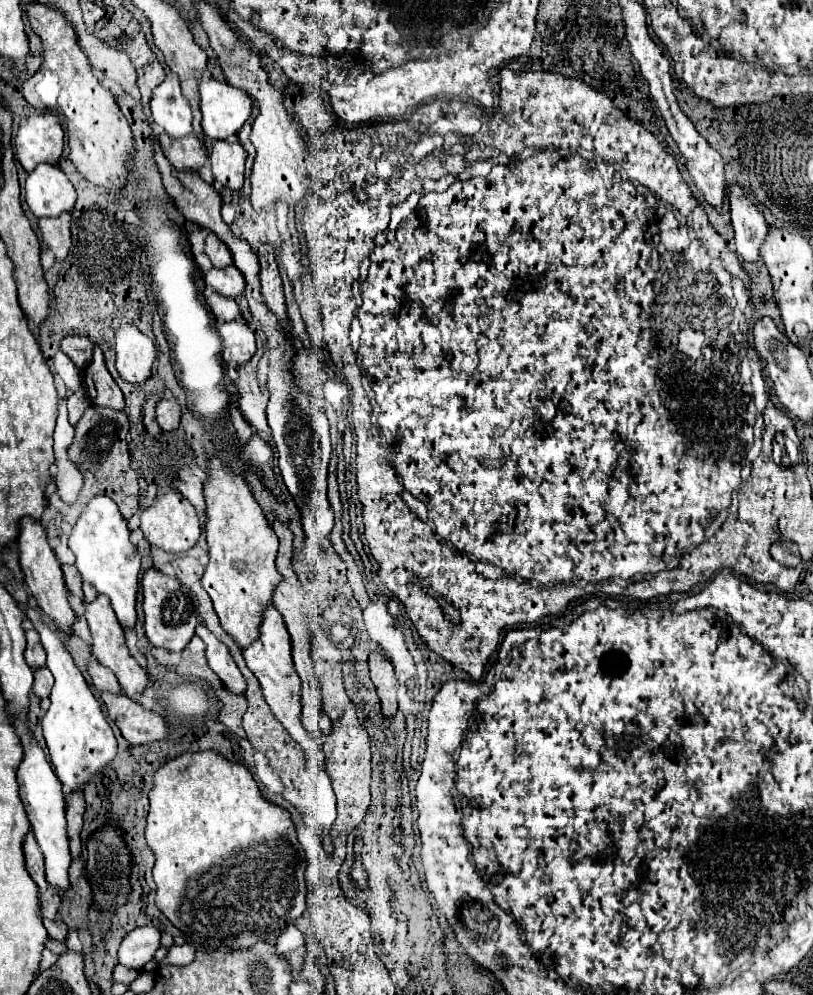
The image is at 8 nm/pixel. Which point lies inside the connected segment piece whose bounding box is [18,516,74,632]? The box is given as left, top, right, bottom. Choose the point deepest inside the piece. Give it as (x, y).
(42, 573)

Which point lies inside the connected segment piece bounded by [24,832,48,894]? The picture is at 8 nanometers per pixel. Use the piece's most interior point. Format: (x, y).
(34, 860)

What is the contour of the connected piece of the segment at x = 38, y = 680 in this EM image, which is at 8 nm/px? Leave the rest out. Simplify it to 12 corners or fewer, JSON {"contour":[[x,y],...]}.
{"contour":[[48,668],[34,672],[34,694],[50,696],[54,676]]}

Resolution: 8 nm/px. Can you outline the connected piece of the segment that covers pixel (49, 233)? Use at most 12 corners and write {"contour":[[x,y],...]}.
{"contour":[[70,214],[40,218],[42,242],[64,260]]}

